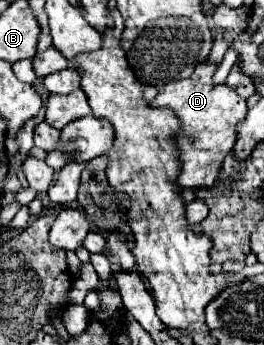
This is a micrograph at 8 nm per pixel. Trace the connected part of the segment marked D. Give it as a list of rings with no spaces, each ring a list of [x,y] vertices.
[[[203,62],[195,68],[193,76],[161,86],[159,94],[149,102],[151,108],[173,110],[181,122],[181,130],[179,134],[175,134],[175,148],[181,160],[177,184],[181,188],[199,188],[215,184],[221,162],[237,140],[237,120],[243,120],[247,114],[247,104],[243,98],[239,98],[225,84],[213,86],[211,76],[215,70],[217,66],[209,66],[207,62]]]

